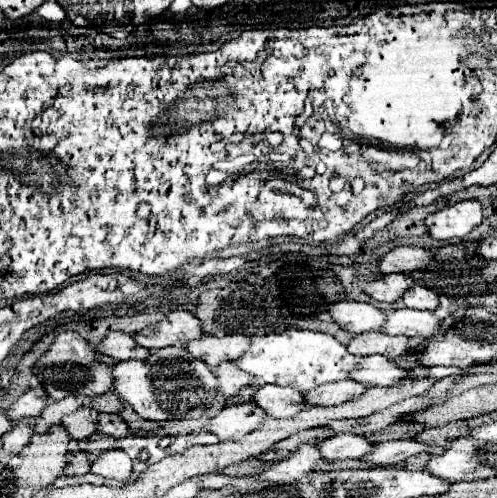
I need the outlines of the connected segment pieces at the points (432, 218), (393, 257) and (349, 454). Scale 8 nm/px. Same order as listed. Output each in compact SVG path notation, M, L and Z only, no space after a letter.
M461 200L453 206L445 206L429 214L425 218L425 226L435 240L451 240L469 234L475 226L481 224L481 218L481 202Z
M401 246L401 248L393 248L381 258L379 272L381 274L391 274L391 272L407 274L417 268L425 268L429 262L433 262L433 256L429 250Z
M335 434L327 440L315 444L325 460L345 460L345 458L363 458L375 444L371 444L365 436L357 434Z

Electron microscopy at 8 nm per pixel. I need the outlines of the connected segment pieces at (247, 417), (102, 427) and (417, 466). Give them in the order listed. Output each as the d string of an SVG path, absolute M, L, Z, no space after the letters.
M243 402L243 404L233 404L225 406L205 428L211 434L217 434L219 438L227 440L239 440L239 436L249 434L251 430L259 428L263 424L265 416L255 408L253 402Z
M99 414L97 430L99 430L101 434L113 436L113 438L129 436L129 428L127 428L127 424L121 420L119 414Z
M417 454L417 456L411 456L411 458L407 458L407 460L403 462L403 466L405 466L407 470L423 470L425 462L429 460L429 456L431 456L431 454Z

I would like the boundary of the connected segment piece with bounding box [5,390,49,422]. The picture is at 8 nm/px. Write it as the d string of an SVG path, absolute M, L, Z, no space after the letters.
M25 392L25 394L21 394L11 406L9 406L9 410L5 412L13 422L17 422L17 420L21 420L21 418L33 418L33 416L39 416L39 412L45 408L45 404L47 404L49 400L47 398L41 398L41 396L37 396L35 392Z

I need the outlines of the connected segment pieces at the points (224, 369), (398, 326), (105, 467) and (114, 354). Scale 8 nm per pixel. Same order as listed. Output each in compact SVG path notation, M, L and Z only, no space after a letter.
M223 362L211 370L217 376L217 390L223 396L235 396L243 386L251 384L253 376L247 376L247 372L239 372L233 362Z
M399 308L385 312L385 324L381 332L389 336L433 336L435 328L439 326L439 318L429 310L413 310L413 308Z
M107 450L93 460L91 472L99 474L103 478L115 478L115 480L127 482L133 474L131 472L131 458L123 450Z
M109 332L97 346L95 350L99 354L105 354L109 358L119 360L143 360L149 356L149 350L143 350L135 344L133 336L125 332Z

